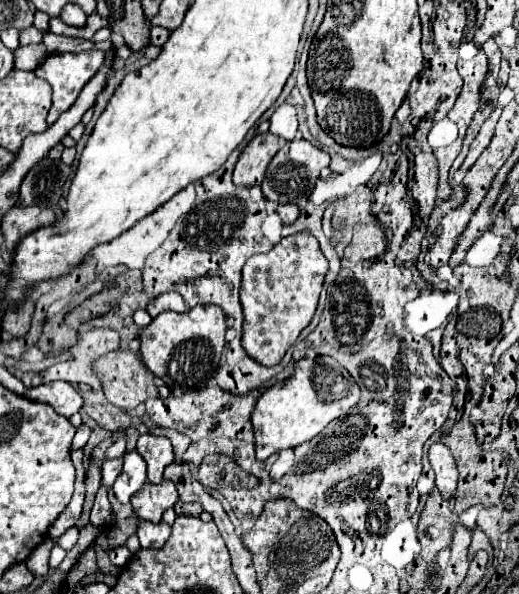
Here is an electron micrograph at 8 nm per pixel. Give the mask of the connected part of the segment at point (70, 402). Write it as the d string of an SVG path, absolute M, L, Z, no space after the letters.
M67 381L41 383L37 387L27 389L25 397L29 397L31 401L39 401L39 403L51 405L63 417L71 417L73 413L77 413L83 407L83 397Z

